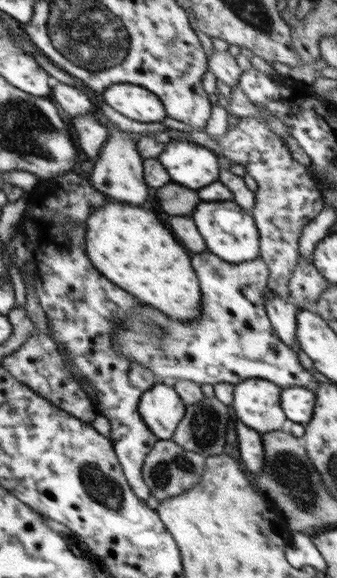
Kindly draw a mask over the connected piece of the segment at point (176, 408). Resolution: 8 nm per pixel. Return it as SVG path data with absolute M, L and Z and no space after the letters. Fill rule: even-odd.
M155 383L141 395L139 414L159 440L172 440L186 405L173 386Z

